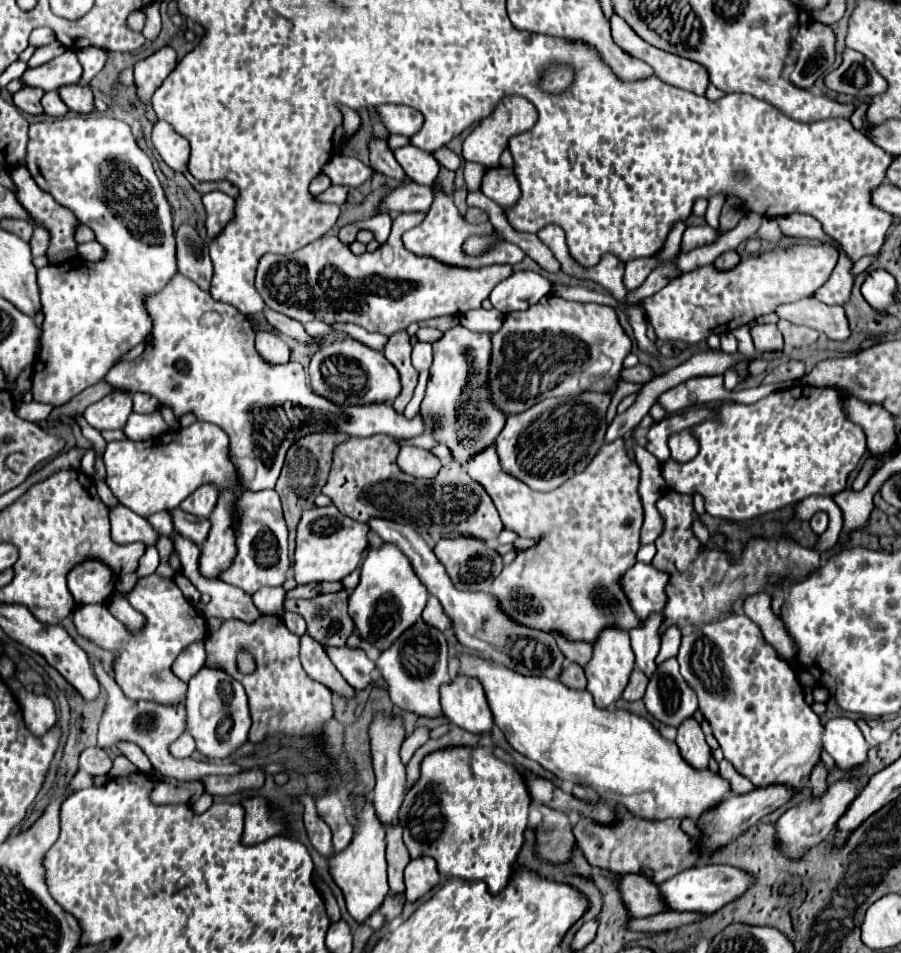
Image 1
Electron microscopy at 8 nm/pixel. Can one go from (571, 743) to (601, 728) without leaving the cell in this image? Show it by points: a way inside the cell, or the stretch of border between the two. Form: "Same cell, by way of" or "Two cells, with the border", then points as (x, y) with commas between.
Same cell, by way of (587, 740)

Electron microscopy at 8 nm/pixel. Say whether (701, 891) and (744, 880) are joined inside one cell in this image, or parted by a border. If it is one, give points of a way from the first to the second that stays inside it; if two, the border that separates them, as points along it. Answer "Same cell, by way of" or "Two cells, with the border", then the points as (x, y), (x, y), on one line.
Same cell, by way of (722, 888)

